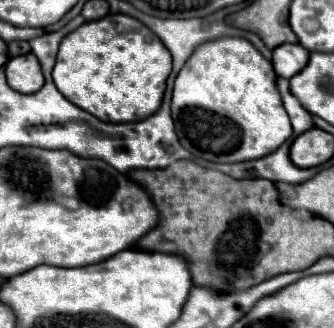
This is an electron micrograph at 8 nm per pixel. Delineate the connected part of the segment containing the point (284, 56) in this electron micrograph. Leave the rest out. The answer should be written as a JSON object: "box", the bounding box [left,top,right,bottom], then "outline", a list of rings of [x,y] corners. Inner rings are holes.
{"box":[273,44,309,78],"outline":[[[281,44],[273,50],[273,68],[277,76],[291,78],[305,68],[309,52],[301,44]]]}

